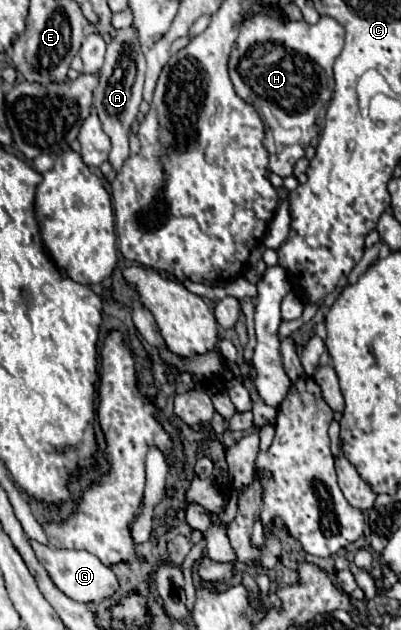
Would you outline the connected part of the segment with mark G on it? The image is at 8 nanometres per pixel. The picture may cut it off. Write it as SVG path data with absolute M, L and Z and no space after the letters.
M31 541L39 561L45 565L49 577L53 579L53 583L71 599L79 601L79 603L101 603L105 599L111 599L115 595L115 591L119 589L119 579L115 577L115 573L105 567L95 555L87 553L87 551L63 551L63 549L51 549L45 545L39 545L37 541Z

